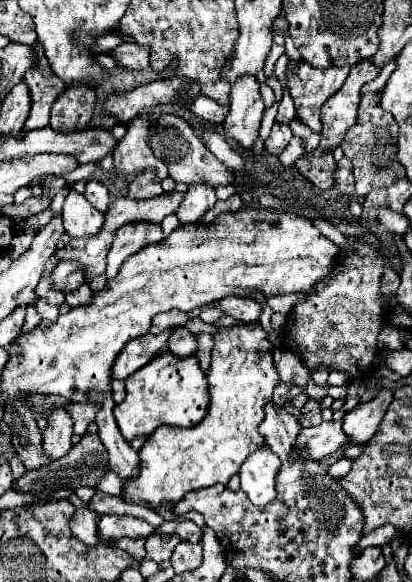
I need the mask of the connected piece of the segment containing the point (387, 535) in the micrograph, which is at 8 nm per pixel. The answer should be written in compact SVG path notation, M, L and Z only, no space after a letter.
M386 525L386 527L380 527L380 529L374 529L372 533L368 533L368 535L364 535L362 537L362 541L358 541L358 545L356 545L356 555L360 555L366 547L370 547L370 545L386 545L386 543L390 543L392 539L394 539L394 533L396 533L396 529L392 527L392 525Z

